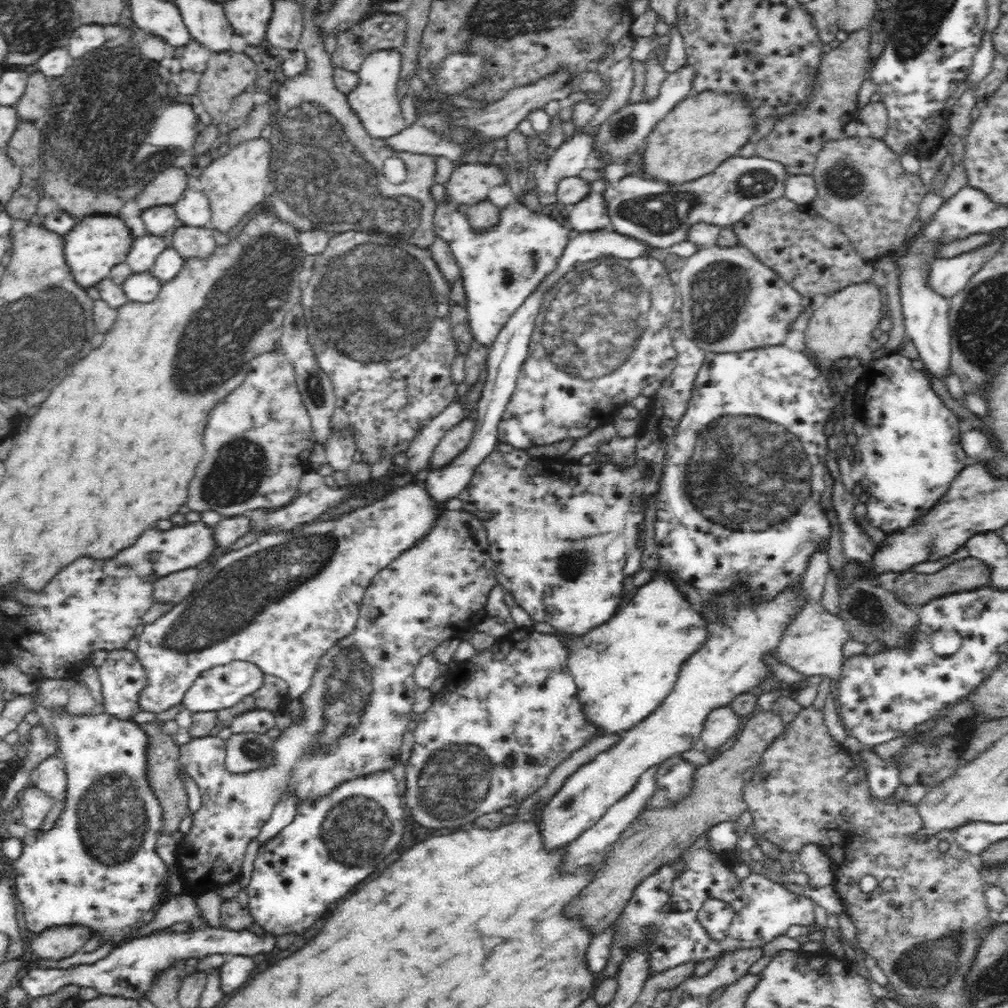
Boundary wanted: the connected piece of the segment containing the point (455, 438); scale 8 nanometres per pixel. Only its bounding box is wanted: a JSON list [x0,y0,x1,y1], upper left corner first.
[429,417,474,468]

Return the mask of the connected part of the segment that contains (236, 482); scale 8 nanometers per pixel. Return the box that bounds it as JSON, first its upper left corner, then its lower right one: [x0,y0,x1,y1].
[188,349,317,517]

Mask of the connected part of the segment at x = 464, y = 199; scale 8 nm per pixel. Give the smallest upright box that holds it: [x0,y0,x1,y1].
[445,163,506,207]

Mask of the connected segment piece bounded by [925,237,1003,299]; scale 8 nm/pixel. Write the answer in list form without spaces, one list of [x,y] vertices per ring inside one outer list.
[[[997,237],[980,248],[961,253],[953,258],[930,259],[925,276],[928,288],[942,298],[951,299],[952,296],[956,296],[956,293],[966,286],[972,273],[999,250],[1002,242],[1003,240],[998,240]]]

